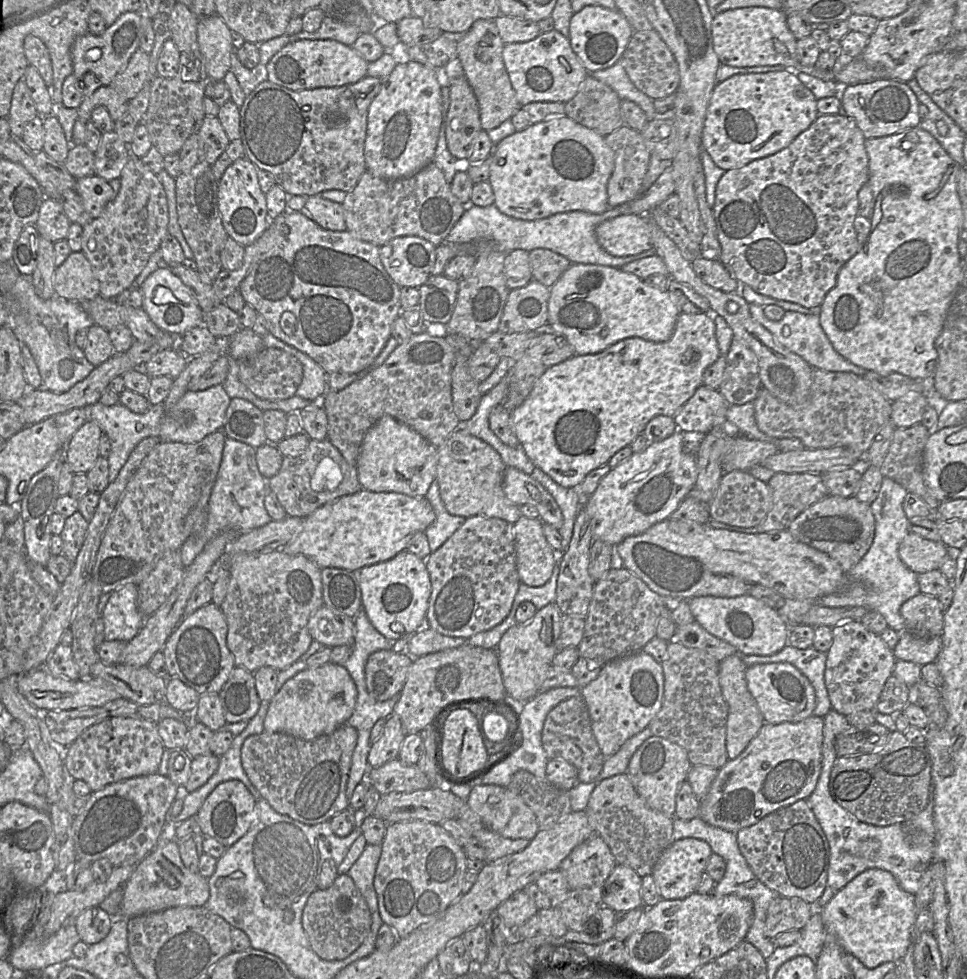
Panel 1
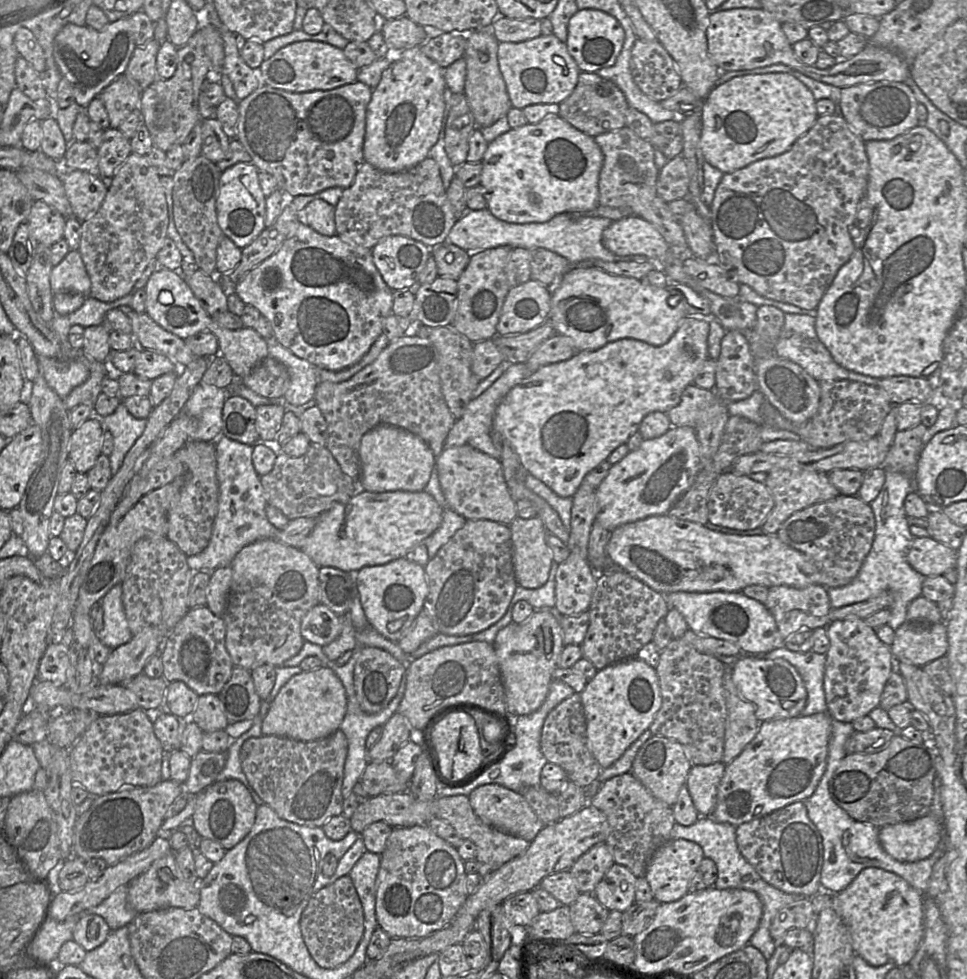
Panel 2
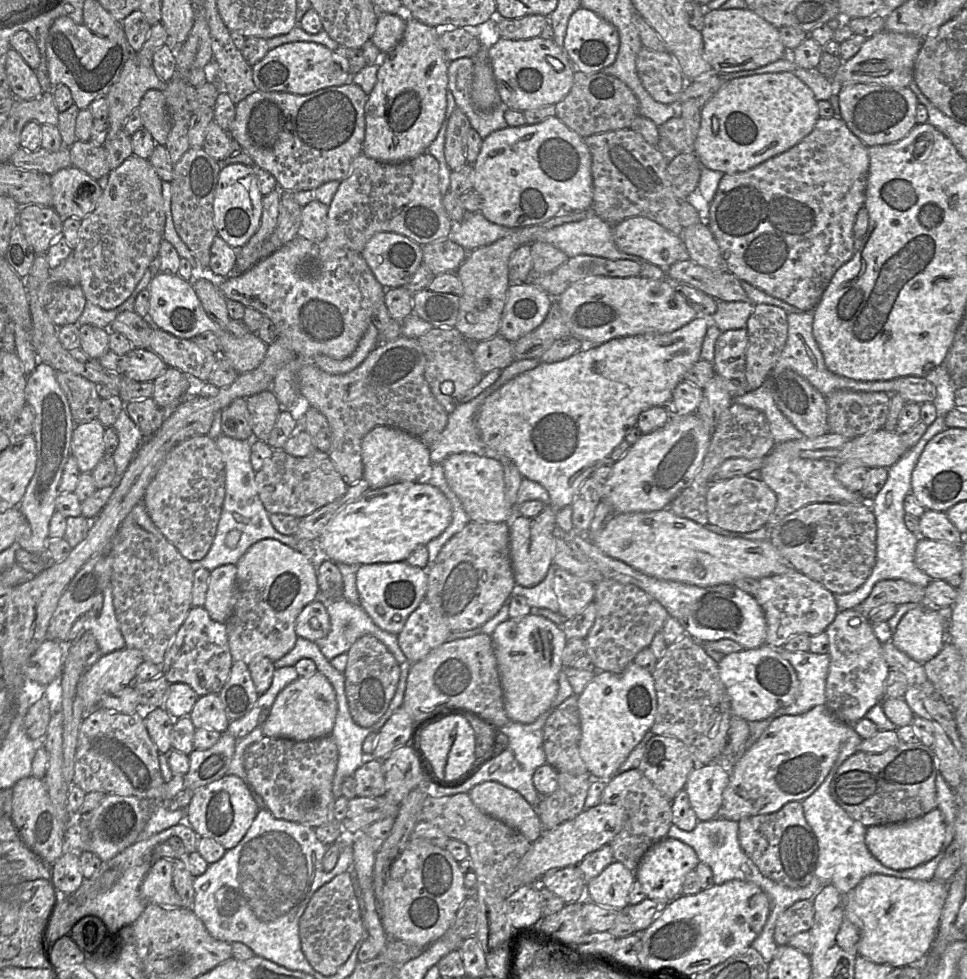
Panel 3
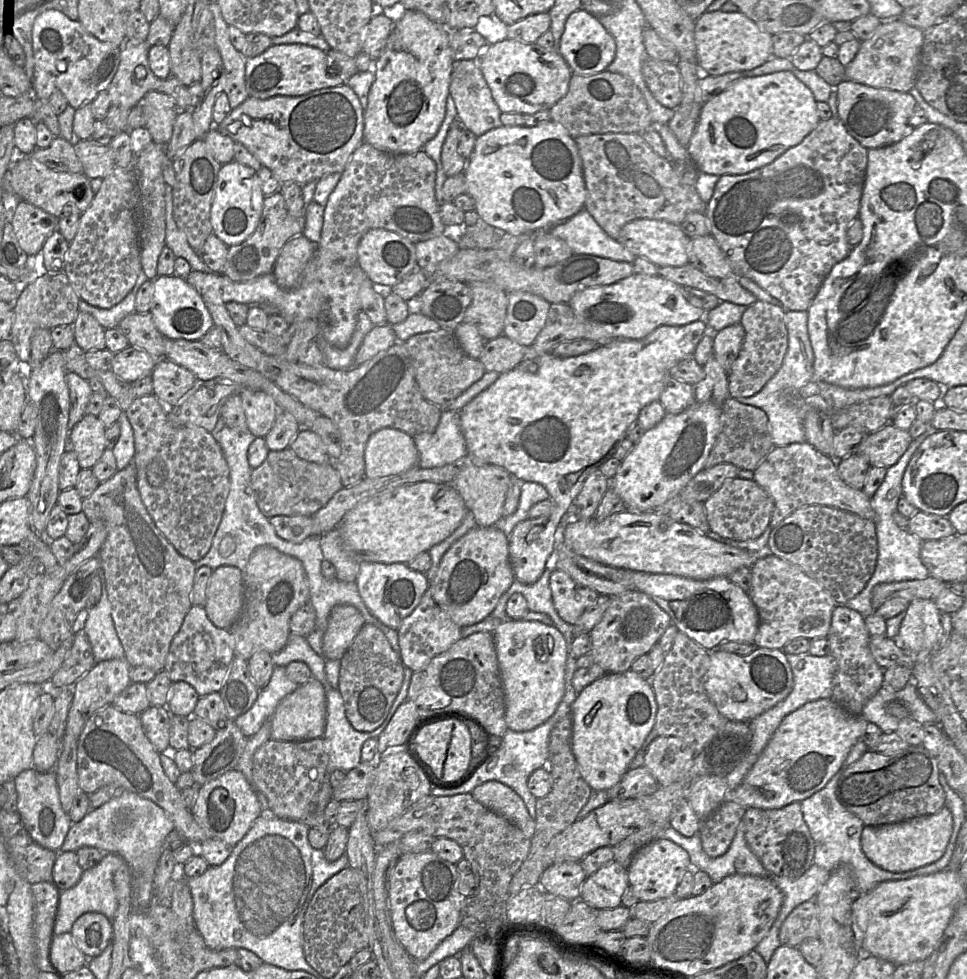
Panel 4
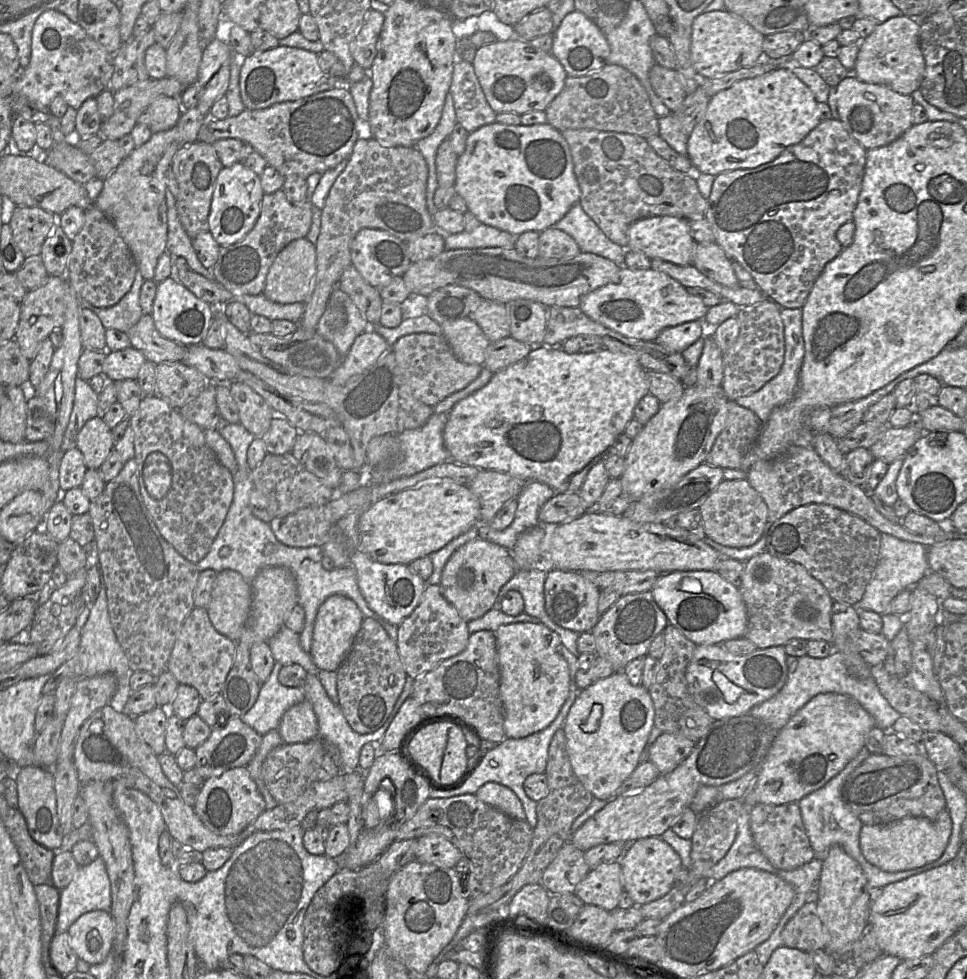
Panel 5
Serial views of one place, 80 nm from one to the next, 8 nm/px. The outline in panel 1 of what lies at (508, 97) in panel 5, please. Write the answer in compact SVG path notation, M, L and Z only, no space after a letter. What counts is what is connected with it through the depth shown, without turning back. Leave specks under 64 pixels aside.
M556 29L540 33L526 42L505 44L502 57L517 100L522 107L531 102L566 103L576 95L589 74L573 51L569 38Z

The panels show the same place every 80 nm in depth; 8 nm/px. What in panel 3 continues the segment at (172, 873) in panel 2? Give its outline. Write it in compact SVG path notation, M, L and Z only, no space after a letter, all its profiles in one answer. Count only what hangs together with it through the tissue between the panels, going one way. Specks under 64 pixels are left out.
M165 858L152 864L140 887L141 897L147 904L181 907L181 899L172 884L173 867L174 862Z

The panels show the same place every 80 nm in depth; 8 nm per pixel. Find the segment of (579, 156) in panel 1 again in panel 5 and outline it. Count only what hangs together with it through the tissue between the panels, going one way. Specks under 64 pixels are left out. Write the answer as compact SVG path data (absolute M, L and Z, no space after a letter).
M494 122L469 133L465 151L458 156L456 194L463 197L468 211L482 223L520 235L553 227L580 199L580 187L573 170L569 146L561 132L549 123L508 125Z

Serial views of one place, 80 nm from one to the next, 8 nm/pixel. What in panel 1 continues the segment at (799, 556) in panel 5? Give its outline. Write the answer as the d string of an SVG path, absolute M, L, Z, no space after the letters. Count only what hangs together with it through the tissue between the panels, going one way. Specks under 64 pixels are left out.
M827 496L801 512L787 530L798 542L827 554L839 564L846 574L862 559L872 545L875 534L875 518L871 505L860 502L854 496L849 498Z

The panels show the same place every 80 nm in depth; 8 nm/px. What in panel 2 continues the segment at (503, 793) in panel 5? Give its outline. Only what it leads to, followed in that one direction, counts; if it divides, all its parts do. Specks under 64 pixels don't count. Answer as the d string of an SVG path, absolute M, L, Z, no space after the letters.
M499 784L480 785L468 798L484 822L528 842L544 827L522 795Z

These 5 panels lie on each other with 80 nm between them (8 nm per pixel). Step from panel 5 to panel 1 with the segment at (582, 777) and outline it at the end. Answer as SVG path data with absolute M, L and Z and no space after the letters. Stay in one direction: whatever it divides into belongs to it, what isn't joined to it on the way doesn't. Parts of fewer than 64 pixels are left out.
M642 651L604 664L597 678L581 688L592 732L606 758L615 754L626 740L649 727L662 706L663 693L662 666Z

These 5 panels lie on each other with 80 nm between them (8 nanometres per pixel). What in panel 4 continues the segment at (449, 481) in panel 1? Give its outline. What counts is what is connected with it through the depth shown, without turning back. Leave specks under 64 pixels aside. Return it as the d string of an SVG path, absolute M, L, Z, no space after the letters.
M467 459L455 464L459 464L459 472L453 481L453 486L462 497L468 513L473 515L478 526L495 526L502 517L505 497L514 478L496 465L476 465Z

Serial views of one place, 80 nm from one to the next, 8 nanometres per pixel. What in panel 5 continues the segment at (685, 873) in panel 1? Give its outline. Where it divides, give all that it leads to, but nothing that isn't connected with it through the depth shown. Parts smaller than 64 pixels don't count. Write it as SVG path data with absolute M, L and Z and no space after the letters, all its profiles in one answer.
M648 837L627 845L620 858L623 891L627 892L636 906L642 906L666 895L674 887L674 878L682 864L679 855L665 841Z

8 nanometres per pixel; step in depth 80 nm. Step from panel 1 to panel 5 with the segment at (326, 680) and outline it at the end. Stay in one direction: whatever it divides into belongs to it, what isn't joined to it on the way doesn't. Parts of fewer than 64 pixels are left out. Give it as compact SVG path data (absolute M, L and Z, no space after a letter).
M305 700L289 708L282 716L278 732L287 744L304 743L317 738L319 725L312 704Z

